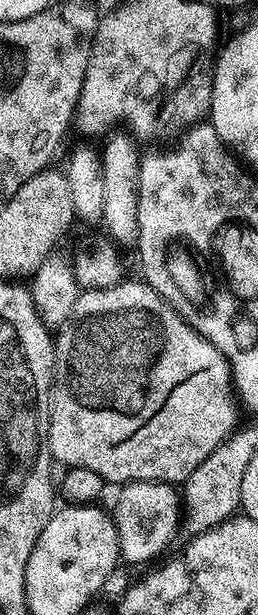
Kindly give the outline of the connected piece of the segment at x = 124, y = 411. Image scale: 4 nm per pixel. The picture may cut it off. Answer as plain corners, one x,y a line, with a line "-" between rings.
123,279
122,283
107,288
87,288
79,291
76,306
66,323
57,329
54,340
54,378
50,386
50,421
48,422
48,442
50,454
66,468
83,468
100,474
107,485
121,486
133,480
158,480
171,486
181,485
216,446
226,441
235,431
234,404
232,399
231,371
220,350
208,341
190,324
189,319
181,316
165,295
157,293
152,286
141,279

